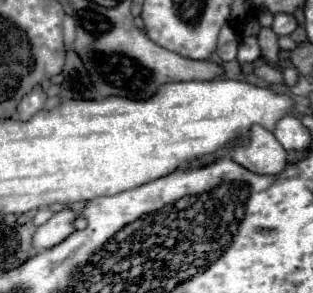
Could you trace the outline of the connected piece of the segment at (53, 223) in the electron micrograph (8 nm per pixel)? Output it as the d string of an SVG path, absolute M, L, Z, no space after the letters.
M62 209L58 213L54 213L44 225L40 225L32 237L32 247L36 251L42 251L42 249L48 249L48 247L54 247L56 243L64 241L72 231L74 231L74 219L76 219L76 213L70 211L70 209Z

